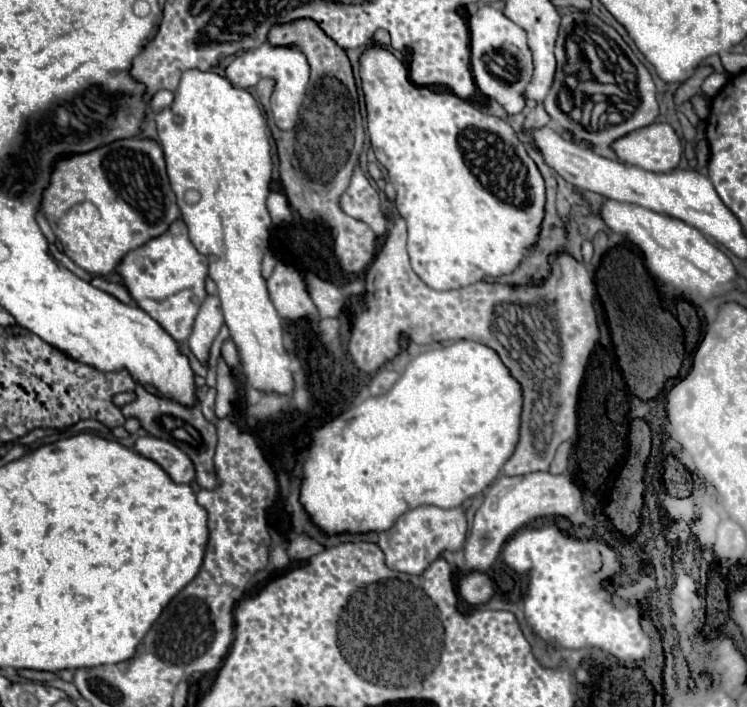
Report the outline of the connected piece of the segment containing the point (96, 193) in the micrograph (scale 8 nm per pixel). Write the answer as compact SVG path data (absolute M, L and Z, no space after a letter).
M143 138L117 140L109 146L103 146L101 150L93 150L93 154L77 154L77 158L57 162L51 186L45 190L41 210L47 216L57 240L61 242L63 252L79 268L93 276L109 276L111 272L117 272L119 262L129 250L163 236L169 226L181 218L177 198L165 174L163 150L157 142Z

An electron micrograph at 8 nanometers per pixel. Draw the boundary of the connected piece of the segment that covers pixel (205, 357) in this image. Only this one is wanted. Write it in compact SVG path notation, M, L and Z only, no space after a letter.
M207 296L205 302L201 304L197 318L193 322L191 336L187 340L189 350L195 354L195 358L203 364L209 366L209 350L223 326L223 312L217 296Z

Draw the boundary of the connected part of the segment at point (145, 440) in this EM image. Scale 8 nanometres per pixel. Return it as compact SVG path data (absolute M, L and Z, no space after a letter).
M141 436L135 440L133 450L157 462L177 484L189 484L195 480L195 468L189 456L167 440L161 440L155 436Z

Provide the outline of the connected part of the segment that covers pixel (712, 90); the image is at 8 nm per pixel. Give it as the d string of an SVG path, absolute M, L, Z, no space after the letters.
M721 72L721 74L711 74L711 76L707 76L705 78L705 82L701 84L701 92L705 94L705 96L709 96L709 98L713 98L721 88L723 88L723 84L729 80L729 74L727 72Z

